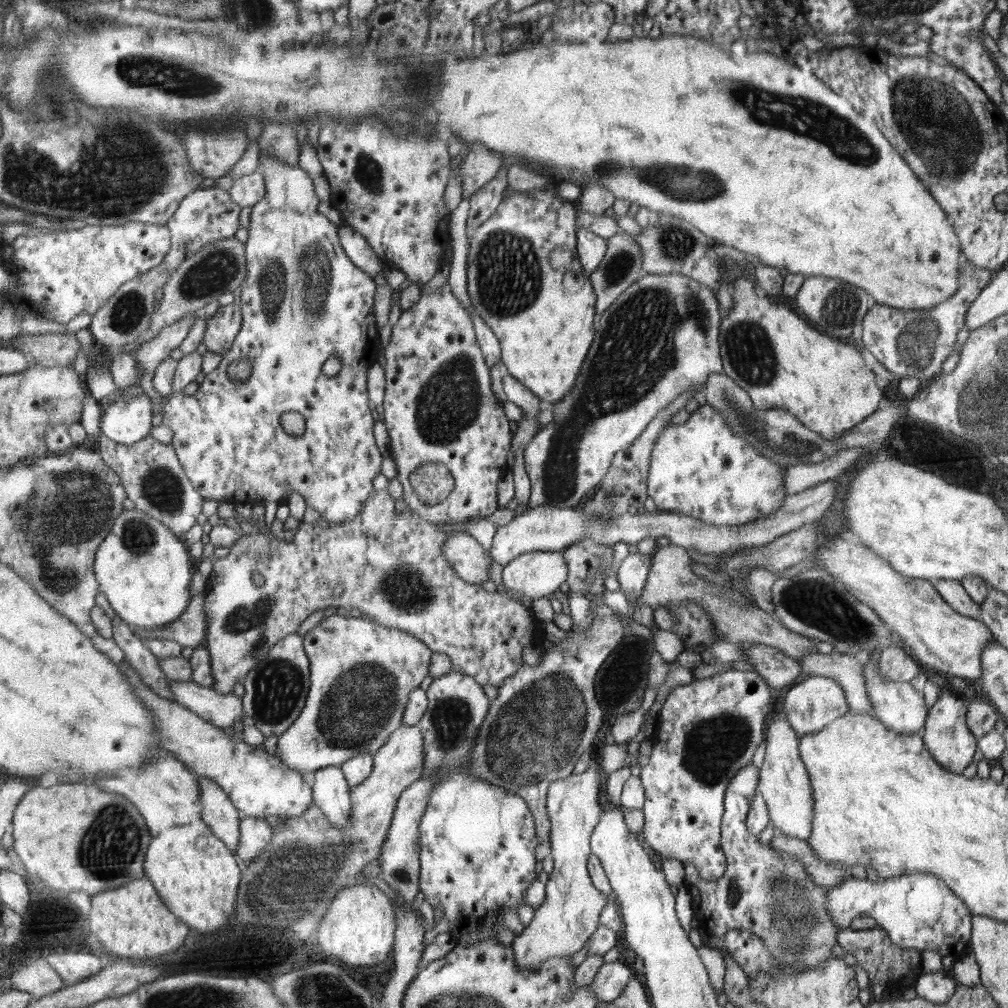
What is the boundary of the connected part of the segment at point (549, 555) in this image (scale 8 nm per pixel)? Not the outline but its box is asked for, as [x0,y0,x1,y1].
[502,551,567,600]

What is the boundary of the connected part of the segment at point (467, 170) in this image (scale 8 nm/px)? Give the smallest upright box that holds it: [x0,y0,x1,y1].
[458,143,504,199]

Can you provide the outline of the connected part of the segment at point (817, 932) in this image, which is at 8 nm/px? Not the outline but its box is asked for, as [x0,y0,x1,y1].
[683,764,838,970]

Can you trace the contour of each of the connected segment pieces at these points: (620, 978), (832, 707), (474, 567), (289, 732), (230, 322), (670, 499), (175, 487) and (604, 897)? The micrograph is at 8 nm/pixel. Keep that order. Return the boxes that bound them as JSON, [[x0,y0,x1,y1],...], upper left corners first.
[[590,961,632,1001],[781,676,849,738],[444,532,493,584],[277,612,434,775],[202,304,242,356],[647,405,787,526],[98,434,209,540],[512,757,614,970]]

